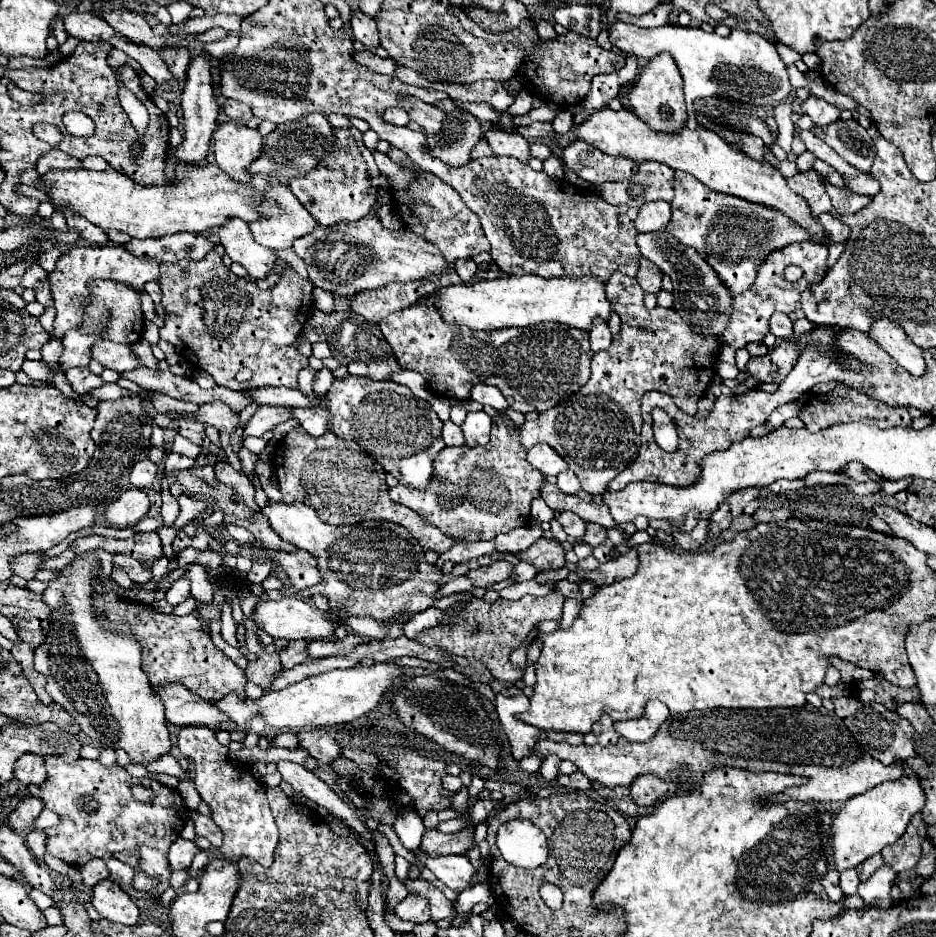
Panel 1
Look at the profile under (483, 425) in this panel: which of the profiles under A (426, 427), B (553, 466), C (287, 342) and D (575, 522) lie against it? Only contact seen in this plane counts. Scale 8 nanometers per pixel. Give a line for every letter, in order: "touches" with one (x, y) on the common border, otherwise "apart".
A: apart
B: apart
C: apart
D: apart

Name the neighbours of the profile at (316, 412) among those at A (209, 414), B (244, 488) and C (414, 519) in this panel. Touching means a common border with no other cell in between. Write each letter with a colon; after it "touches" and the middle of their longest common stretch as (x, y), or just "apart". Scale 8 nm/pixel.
A: apart
B: apart
C: touches (311, 434)

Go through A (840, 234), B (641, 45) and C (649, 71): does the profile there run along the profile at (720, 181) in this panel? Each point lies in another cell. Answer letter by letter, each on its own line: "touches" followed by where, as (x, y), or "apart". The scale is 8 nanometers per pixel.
A: touches (823, 228)
B: touches (691, 128)
C: touches (653, 128)

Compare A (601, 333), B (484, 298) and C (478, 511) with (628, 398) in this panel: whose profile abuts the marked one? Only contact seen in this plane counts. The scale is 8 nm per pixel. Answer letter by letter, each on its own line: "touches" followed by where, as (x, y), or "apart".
A: touches (606, 348)
B: touches (608, 297)
C: touches (520, 442)

